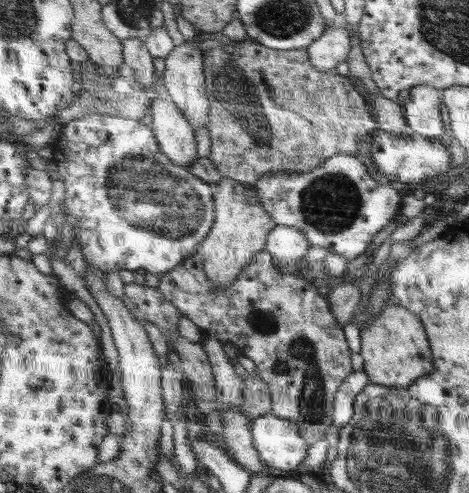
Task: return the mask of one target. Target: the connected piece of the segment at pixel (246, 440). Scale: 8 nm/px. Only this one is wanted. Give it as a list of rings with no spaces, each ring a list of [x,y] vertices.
[[[234,407],[224,409],[220,415],[224,420],[224,434],[219,438],[223,440],[223,447],[233,461],[251,474],[273,473],[254,448],[249,419]]]

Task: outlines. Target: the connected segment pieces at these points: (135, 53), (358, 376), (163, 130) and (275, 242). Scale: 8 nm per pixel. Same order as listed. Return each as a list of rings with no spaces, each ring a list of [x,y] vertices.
[[[127,39],[125,46],[125,62],[135,72],[135,77],[142,89],[152,89],[155,84],[153,57],[148,53],[143,40]]]
[[[363,370],[353,371],[342,381],[334,397],[334,413],[332,413],[334,426],[342,428],[353,417],[354,399],[368,383],[367,374]]]
[[[170,97],[152,101],[150,114],[158,147],[173,164],[188,168],[199,159],[195,139],[196,128],[184,118]]]
[[[276,225],[266,237],[265,251],[288,269],[302,266],[310,241],[299,228]]]

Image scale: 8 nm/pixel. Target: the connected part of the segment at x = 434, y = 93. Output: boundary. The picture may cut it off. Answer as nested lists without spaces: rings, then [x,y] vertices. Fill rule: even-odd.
[[[419,85],[410,90],[411,98],[404,102],[403,118],[415,133],[430,140],[446,140],[440,115],[441,90],[429,85]]]

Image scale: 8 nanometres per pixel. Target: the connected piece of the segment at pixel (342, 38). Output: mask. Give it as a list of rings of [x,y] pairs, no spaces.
[[[339,20],[307,47],[308,59],[321,72],[330,70],[347,60],[351,48],[350,33]]]

